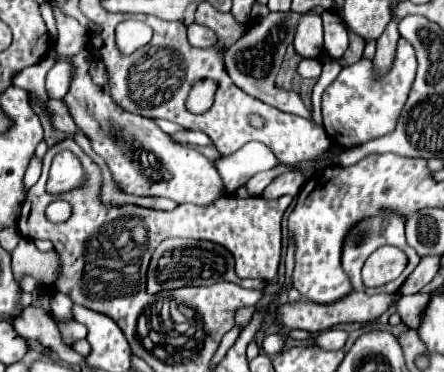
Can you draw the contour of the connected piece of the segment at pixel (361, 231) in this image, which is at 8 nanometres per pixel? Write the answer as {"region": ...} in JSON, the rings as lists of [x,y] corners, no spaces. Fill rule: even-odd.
{"region":[[[380,213],[380,217],[370,217],[368,221],[360,221],[360,225],[354,225],[354,227],[350,229],[348,237],[344,239],[344,249],[342,249],[342,259],[340,259],[340,261],[342,261],[344,273],[348,273],[348,279],[352,281],[352,287],[354,287],[356,291],[366,291],[368,295],[376,295],[376,293],[396,293],[396,291],[400,289],[400,285],[408,279],[408,275],[414,271],[414,267],[418,265],[420,257],[416,255],[416,251],[414,251],[412,247],[406,245],[404,225],[406,225],[406,217],[404,217],[402,213]],[[382,245],[394,245],[394,247],[398,247],[398,249],[402,249],[402,251],[408,251],[408,265],[406,265],[404,273],[402,273],[396,281],[386,283],[386,285],[380,285],[380,287],[374,287],[374,289],[364,287],[364,285],[362,285],[362,279],[360,279],[360,269],[362,269],[366,257],[368,257],[374,249],[378,249],[378,247],[382,247]]]}

